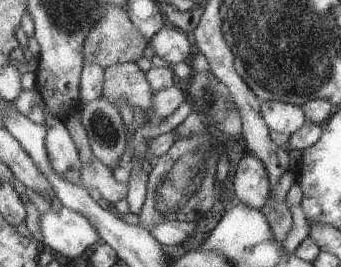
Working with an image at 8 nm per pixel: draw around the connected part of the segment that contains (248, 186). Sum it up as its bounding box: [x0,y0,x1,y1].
[235,153,270,210]

